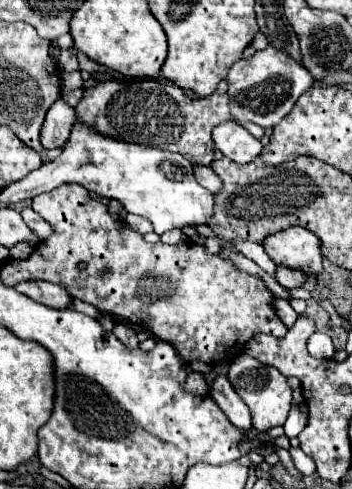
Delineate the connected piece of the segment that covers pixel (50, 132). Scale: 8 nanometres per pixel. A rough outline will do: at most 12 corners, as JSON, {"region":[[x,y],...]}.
{"region":[[58,99],[40,131],[44,149],[64,147],[76,111]]}

